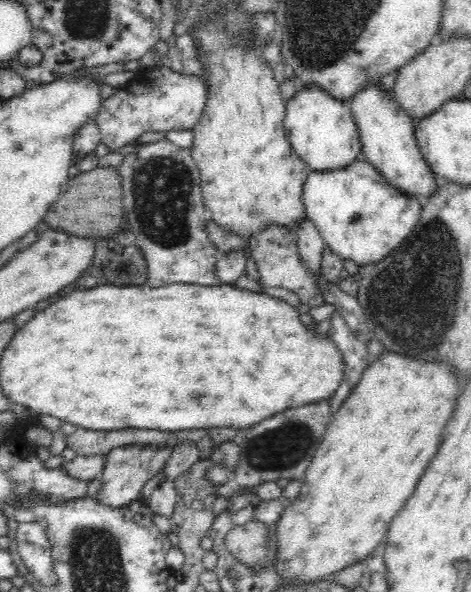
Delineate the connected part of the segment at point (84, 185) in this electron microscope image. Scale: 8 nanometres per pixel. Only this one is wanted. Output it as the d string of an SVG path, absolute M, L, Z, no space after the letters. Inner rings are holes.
M97 166L90 172L79 171L76 178L67 180L61 188L58 200L51 204L43 219L52 228L60 228L80 238L92 237L92 234L94 238L102 238L120 230L126 212L122 202L122 176L117 167Z

